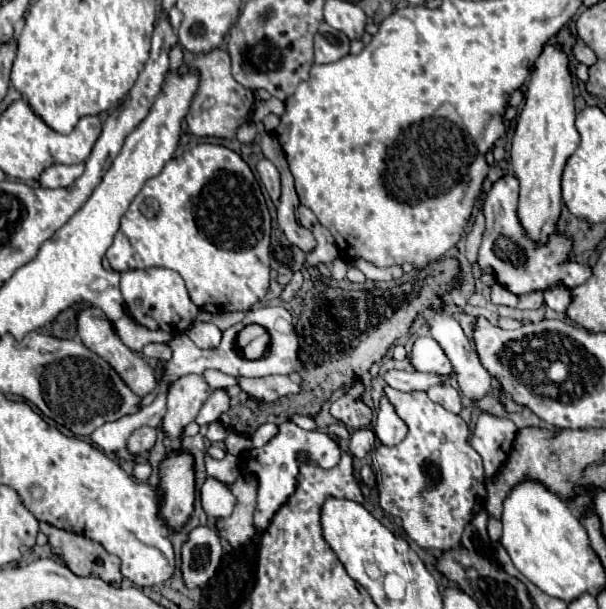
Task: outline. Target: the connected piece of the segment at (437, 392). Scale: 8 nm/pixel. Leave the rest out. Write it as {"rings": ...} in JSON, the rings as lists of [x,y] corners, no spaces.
{"rings":[[[451,385],[431,387],[431,389],[427,391],[427,395],[429,395],[431,401],[439,403],[441,407],[445,407],[445,409],[451,411],[451,413],[459,413],[459,411],[463,409],[463,405],[461,405],[461,393],[459,393],[455,387],[451,387]]]}

